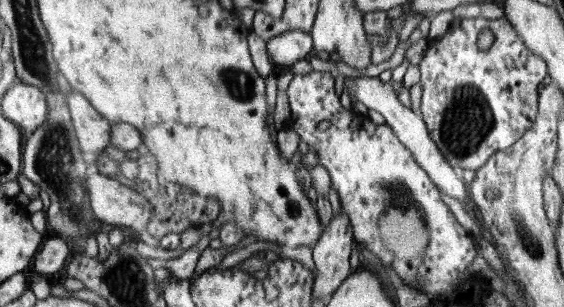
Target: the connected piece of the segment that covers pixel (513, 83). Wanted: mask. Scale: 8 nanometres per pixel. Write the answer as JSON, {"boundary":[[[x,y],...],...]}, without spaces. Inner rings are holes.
{"boundary":[[[506,17],[454,19],[445,36],[428,45],[419,68],[423,92],[420,109],[432,142],[451,166],[470,171],[476,171],[492,155],[514,145],[527,129],[532,128],[538,114],[540,83],[548,75],[547,63],[525,46]],[[484,29],[492,31],[494,42],[489,49],[480,50],[476,41]]]}

